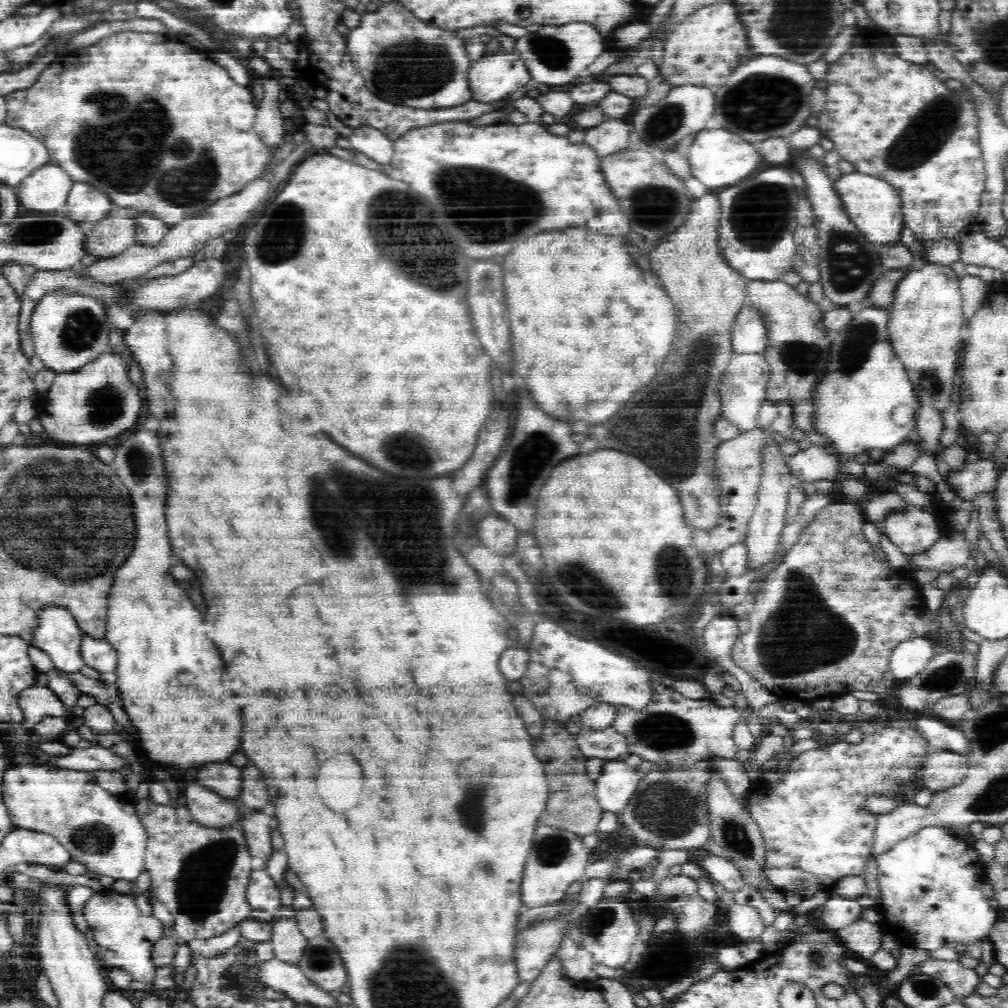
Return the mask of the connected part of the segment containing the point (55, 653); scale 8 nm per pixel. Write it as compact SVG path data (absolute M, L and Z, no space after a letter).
M50 606L46 608L46 618L42 618L42 630L33 634L29 646L43 650L52 659L56 669L64 672L78 672L84 668L85 659L81 655L83 632L76 619L66 614L66 608Z

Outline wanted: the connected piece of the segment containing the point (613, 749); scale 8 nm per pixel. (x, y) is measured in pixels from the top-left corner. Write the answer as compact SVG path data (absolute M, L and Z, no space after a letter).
M614 726L605 730L581 728L576 735L580 753L588 758L601 758L605 761L617 759L620 754L627 752L626 736L616 731Z

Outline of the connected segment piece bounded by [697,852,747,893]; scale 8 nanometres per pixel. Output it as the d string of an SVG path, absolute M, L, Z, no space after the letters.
M704 852L697 861L699 866L710 876L710 880L722 884L730 892L736 893L747 884L736 865L726 857L713 856Z

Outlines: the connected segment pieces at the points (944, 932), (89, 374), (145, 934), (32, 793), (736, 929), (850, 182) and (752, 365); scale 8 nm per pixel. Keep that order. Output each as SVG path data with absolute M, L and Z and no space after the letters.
M940 826L922 827L875 861L879 872L877 906L886 922L912 932L917 949L979 944L1001 917L984 897L982 886L988 880L981 857L974 848L948 836Z
M110 351L110 354L102 354L93 362L75 371L56 373L52 386L38 399L38 405L37 417L50 440L82 446L82 444L104 442L132 428L142 412L142 396L140 396L140 386L134 384L128 376L128 366L124 358Z
M116 891L93 894L83 908L84 918L89 926L89 935L93 937L101 959L112 968L127 972L133 980L148 985L154 980L157 966L152 963L152 946L165 933L165 926L154 915L144 916L136 907L135 893L117 893Z
M20 763L18 766L8 767L3 775L2 798L10 820L16 828L45 832L54 836L70 852L71 859L82 863L83 868L89 873L97 873L98 876L106 874L133 884L145 870L145 853L149 841L145 825L140 821L135 806L124 804L110 792L102 790L91 773L52 767L48 764L30 767Z
M738 903L728 906L728 928L743 942L759 940L767 927L755 908Z
M864 171L848 172L834 181L835 192L838 193L844 209L856 225L856 229L864 234L866 241L872 244L886 245L898 243L905 228L901 211L901 200L898 191L886 179L878 178Z
M733 354L727 372L722 377L722 416L739 430L739 434L758 428L758 410L764 402L766 385L772 376L769 360L764 354Z

